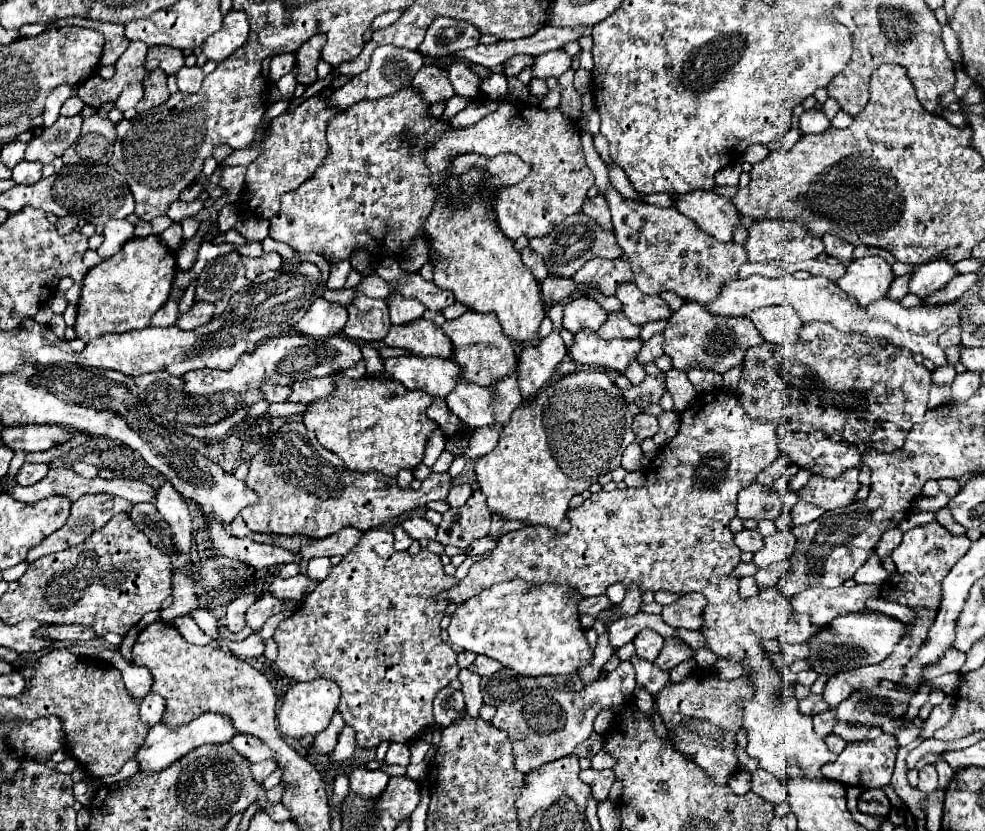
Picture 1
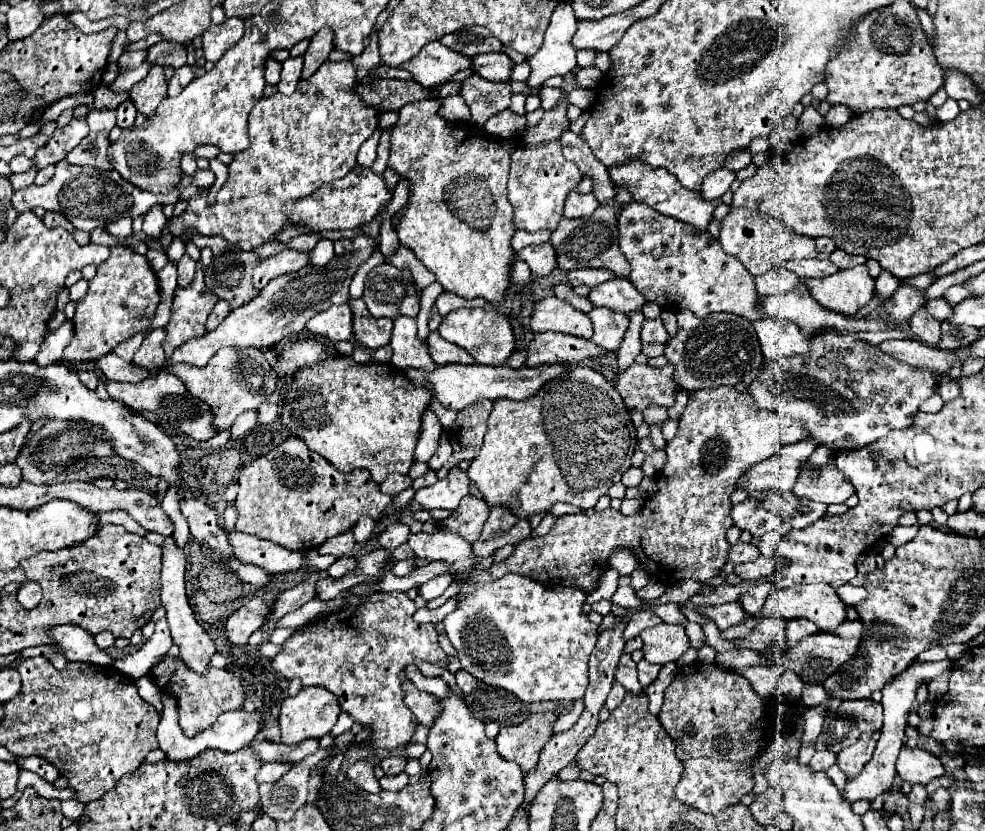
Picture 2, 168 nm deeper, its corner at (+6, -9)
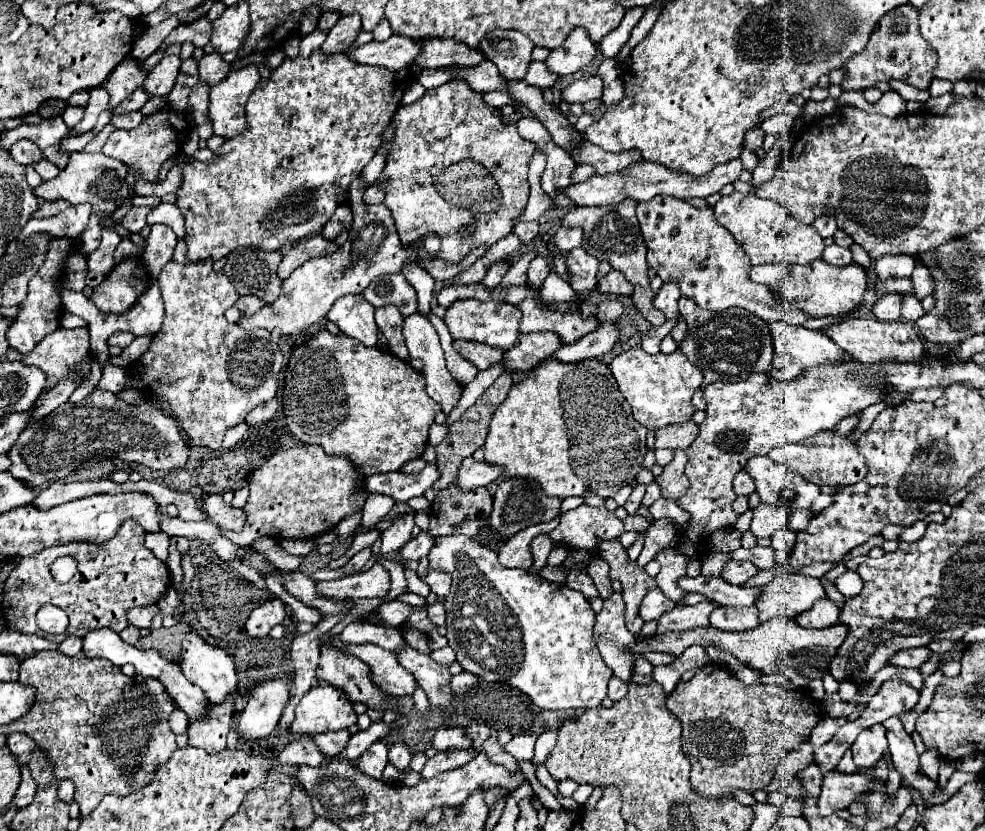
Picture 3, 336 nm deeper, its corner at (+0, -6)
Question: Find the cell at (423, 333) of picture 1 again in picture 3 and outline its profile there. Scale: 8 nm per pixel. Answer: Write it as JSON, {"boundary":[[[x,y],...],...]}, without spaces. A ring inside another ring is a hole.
{"boundary":[[[454,340],[452,342],[454,350],[458,350],[466,360],[470,360],[478,370],[490,368],[492,364],[496,364],[504,352],[500,352],[500,348],[488,348],[484,344],[476,344],[476,342],[466,342],[466,340]]]}

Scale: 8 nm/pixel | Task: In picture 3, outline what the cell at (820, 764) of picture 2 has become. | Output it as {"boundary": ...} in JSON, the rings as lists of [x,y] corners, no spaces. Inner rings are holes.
{"boundary":[[[812,762],[810,766],[806,766],[806,768],[800,772],[802,786],[804,786],[804,790],[806,790],[808,794],[812,794],[812,796],[818,796],[818,794],[820,794],[822,778],[824,778],[824,774],[820,772],[818,764],[814,764],[814,762]]]}

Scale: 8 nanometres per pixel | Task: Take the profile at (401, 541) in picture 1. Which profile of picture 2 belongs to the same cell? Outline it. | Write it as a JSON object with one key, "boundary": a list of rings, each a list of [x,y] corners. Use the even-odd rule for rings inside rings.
{"boundary":[[[390,523],[390,525],[382,531],[382,535],[378,537],[378,543],[380,543],[380,547],[384,547],[384,549],[388,549],[388,551],[394,551],[394,549],[400,547],[402,543],[406,543],[408,533],[410,533],[408,525]]]}

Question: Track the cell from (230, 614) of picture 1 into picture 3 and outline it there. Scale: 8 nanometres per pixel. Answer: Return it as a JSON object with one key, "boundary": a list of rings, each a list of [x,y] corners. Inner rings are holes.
{"boundary":[[[278,598],[268,600],[266,604],[252,610],[252,614],[248,616],[248,620],[244,624],[244,632],[250,638],[264,638],[272,626],[276,626],[284,620],[284,616],[286,616],[284,602]]]}

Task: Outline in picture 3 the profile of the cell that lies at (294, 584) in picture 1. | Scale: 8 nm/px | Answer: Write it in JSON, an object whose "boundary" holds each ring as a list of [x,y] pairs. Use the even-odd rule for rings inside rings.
{"boundary":[[[422,532],[420,536],[412,538],[398,550],[398,562],[406,560],[420,560],[428,554],[428,548],[432,548],[432,536],[428,532]]]}

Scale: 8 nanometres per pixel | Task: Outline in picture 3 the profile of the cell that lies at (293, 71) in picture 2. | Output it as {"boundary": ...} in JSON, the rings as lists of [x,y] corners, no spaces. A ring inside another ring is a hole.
{"boundary":[[[314,30],[312,34],[302,36],[302,44],[300,44],[300,56],[308,58],[314,50],[318,50],[324,42],[324,32],[322,30]]]}

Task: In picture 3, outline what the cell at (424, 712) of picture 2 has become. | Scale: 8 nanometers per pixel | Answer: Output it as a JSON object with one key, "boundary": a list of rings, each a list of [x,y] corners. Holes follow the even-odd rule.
{"boundary":[[[336,636],[328,640],[328,644],[346,648],[346,652],[352,652],[360,660],[364,660],[372,668],[372,674],[378,676],[378,680],[384,684],[384,688],[392,692],[392,696],[402,698],[402,696],[412,696],[416,692],[418,684],[414,676],[406,668],[400,666],[394,652],[378,648],[374,644],[344,644]]]}

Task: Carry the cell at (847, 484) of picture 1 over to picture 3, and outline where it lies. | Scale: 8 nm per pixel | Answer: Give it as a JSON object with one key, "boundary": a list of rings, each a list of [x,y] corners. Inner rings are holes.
{"boundary":[[[830,430],[820,432],[808,440],[790,444],[790,446],[774,448],[768,456],[772,460],[784,464],[786,468],[798,472],[806,482],[812,482],[812,484],[822,486],[822,488],[826,488],[826,486],[832,486],[832,488],[852,486],[866,476],[866,464],[864,464],[864,458],[858,454],[856,444],[852,444],[846,436],[832,434]]]}

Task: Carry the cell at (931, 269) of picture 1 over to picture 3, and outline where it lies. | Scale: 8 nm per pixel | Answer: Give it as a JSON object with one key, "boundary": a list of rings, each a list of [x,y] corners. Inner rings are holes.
{"boundary":[[[890,292],[890,294],[884,294],[872,308],[874,316],[882,322],[896,322],[900,320],[900,306],[902,306],[902,300],[904,300],[904,294],[898,294],[898,292]]]}

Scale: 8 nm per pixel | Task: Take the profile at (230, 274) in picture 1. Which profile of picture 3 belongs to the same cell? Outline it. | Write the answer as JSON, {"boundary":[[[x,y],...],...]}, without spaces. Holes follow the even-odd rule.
{"boundary":[[[244,246],[226,256],[224,274],[230,278],[238,294],[254,294],[264,302],[272,302],[280,294],[282,284],[276,276],[280,260],[280,252],[260,252]]]}

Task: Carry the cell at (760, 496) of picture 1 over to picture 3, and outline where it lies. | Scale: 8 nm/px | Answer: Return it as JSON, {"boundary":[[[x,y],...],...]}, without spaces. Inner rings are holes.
{"boundary":[[[760,502],[752,512],[754,512],[754,518],[750,524],[750,532],[756,538],[770,538],[776,530],[786,528],[790,524],[788,512],[770,504]]]}

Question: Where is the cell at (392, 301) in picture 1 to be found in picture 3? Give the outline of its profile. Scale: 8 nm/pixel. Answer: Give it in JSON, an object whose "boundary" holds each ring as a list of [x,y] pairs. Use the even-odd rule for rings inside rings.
{"boundary":[[[412,314],[408,318],[404,318],[404,338],[406,338],[406,346],[408,346],[408,352],[412,358],[420,358],[424,362],[424,378],[426,378],[426,392],[428,396],[438,402],[442,406],[442,412],[450,412],[456,402],[460,400],[460,394],[462,394],[462,386],[452,378],[452,374],[448,372],[446,368],[446,360],[444,360],[444,352],[442,352],[442,346],[440,346],[440,338],[434,330],[434,326],[422,316],[422,314]]]}

